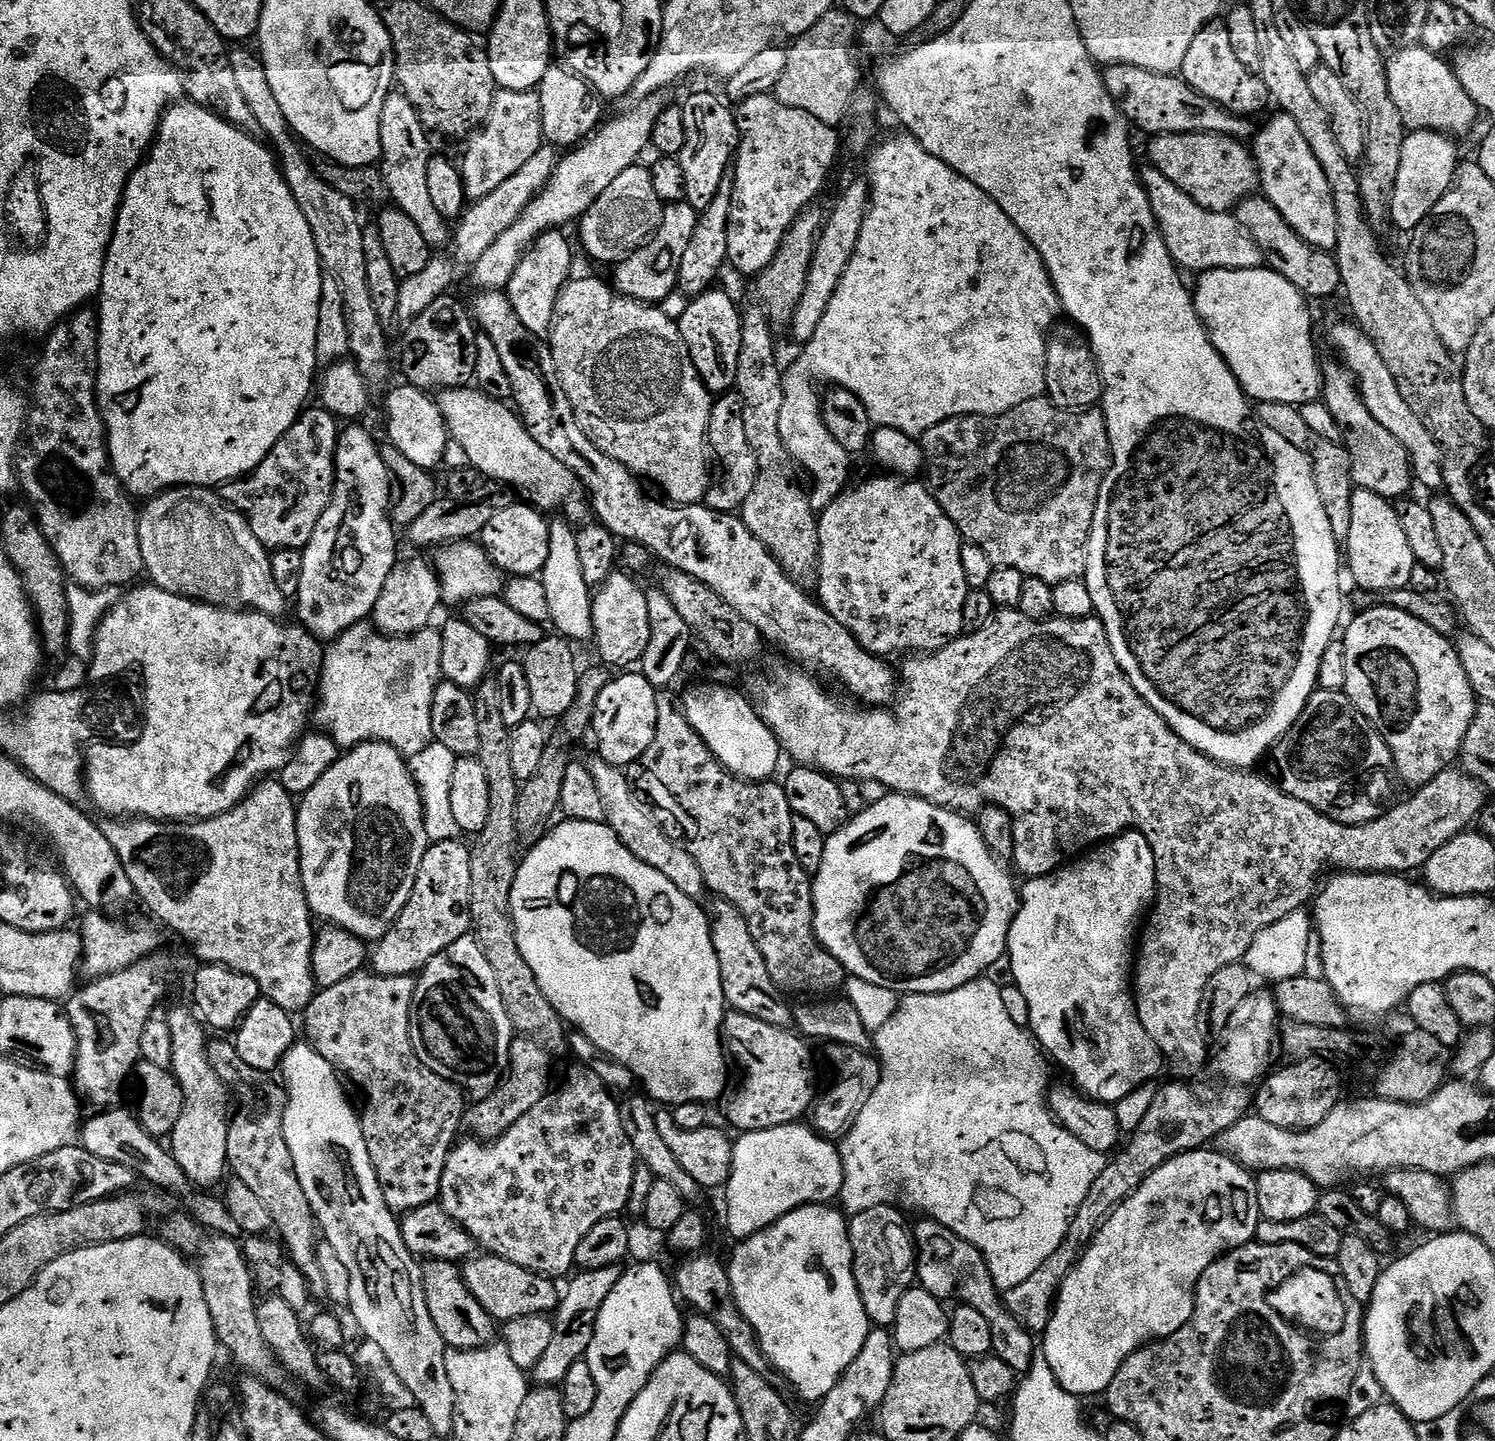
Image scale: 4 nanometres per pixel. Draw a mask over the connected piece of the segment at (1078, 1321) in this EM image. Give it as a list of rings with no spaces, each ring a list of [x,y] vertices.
[[[1197,1150],[1194,1152],[1184,1152],[1181,1156],[1167,1160],[1158,1170],[1154,1170],[1138,1186],[1138,1190],[1133,1196],[1126,1197],[1116,1209],[1108,1216],[1108,1221],[1096,1232],[1096,1237],[1088,1244],[1080,1254],[1080,1259],[1070,1270],[1068,1277],[1062,1282],[1060,1292],[1056,1296],[1056,1307],[1052,1309],[1052,1317],[1042,1333],[1042,1351],[1046,1354],[1046,1362],[1050,1362],[1050,1370],[1054,1370],[1054,1378],[1058,1378],[1061,1386],[1077,1398],[1084,1396],[1096,1396],[1107,1393],[1110,1382],[1114,1382],[1114,1374],[1126,1362],[1130,1354],[1134,1354],[1139,1348],[1152,1343],[1153,1340],[1165,1340],[1170,1334],[1182,1330],[1186,1322],[1190,1322],[1192,1311],[1196,1305],[1196,1287],[1206,1274],[1210,1265],[1227,1252],[1233,1252],[1235,1248],[1242,1248],[1245,1244],[1251,1244],[1256,1239],[1256,1227],[1261,1220],[1258,1210],[1258,1194],[1256,1193],[1256,1181],[1253,1173],[1242,1164],[1237,1164],[1231,1156],[1223,1151],[1208,1152],[1212,1150]]]

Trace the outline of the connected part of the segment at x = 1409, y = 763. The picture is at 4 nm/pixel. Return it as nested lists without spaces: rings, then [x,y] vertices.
[[[1383,607],[1366,609],[1349,622],[1348,629],[1347,624],[1343,629],[1346,654],[1344,693],[1363,714],[1361,720],[1392,757],[1392,780],[1405,780],[1417,789],[1457,763],[1466,730],[1470,730],[1470,722],[1474,722],[1478,697],[1470,686],[1470,678],[1466,678],[1466,670],[1462,670],[1455,643],[1449,637],[1438,634],[1438,630],[1430,630],[1426,622],[1414,618],[1414,614],[1406,614],[1406,610]]]

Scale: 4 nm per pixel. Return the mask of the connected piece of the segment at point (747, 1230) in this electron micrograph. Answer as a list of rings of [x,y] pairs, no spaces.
[[[803,1123],[787,1124],[770,1130],[746,1132],[732,1145],[732,1169],[728,1175],[728,1232],[733,1241],[739,1242],[748,1236],[769,1228],[801,1204],[826,1204],[839,1197],[844,1185],[844,1167],[840,1149],[831,1139],[817,1134]]]

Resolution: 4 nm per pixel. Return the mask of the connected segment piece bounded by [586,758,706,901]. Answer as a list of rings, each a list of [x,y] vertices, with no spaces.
[[[599,758],[587,761],[586,767],[588,773],[594,778],[594,786],[598,786],[598,795],[604,807],[604,820],[608,827],[614,830],[616,837],[624,843],[626,850],[630,850],[630,854],[634,854],[634,858],[646,862],[646,866],[654,866],[654,870],[658,870],[658,874],[670,878],[670,882],[674,882],[674,886],[678,886],[678,890],[682,890],[682,894],[686,894],[694,901],[699,901],[700,895],[705,895],[706,885],[702,870],[698,870],[698,862],[694,862],[694,858],[690,858],[690,854],[686,854],[682,845],[674,843],[660,829],[655,815],[633,792],[625,769],[616,768]]]

